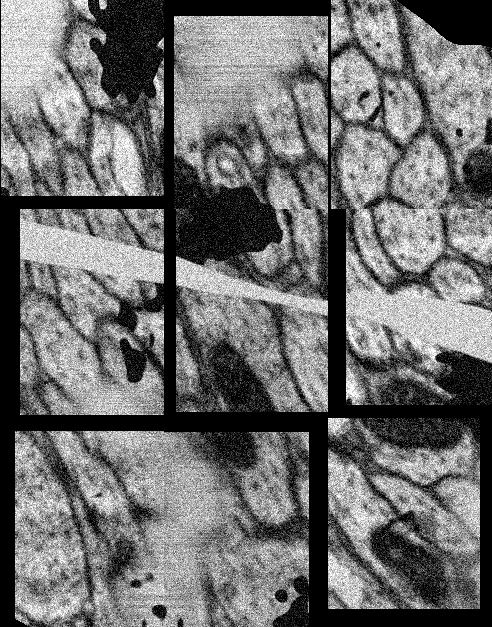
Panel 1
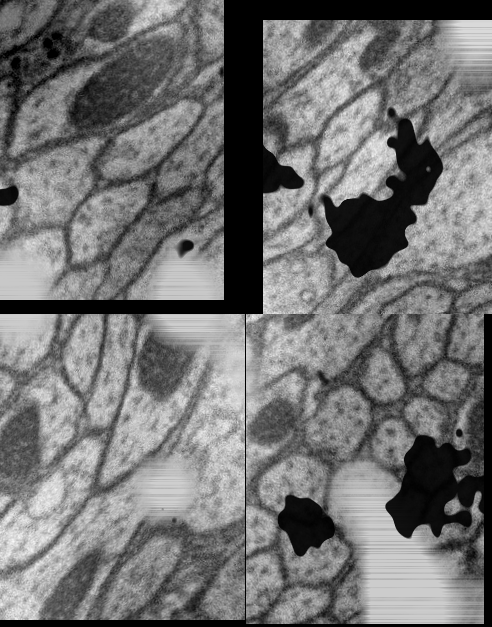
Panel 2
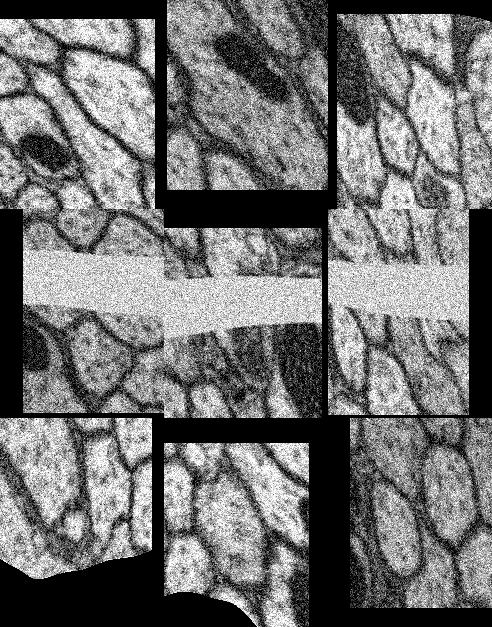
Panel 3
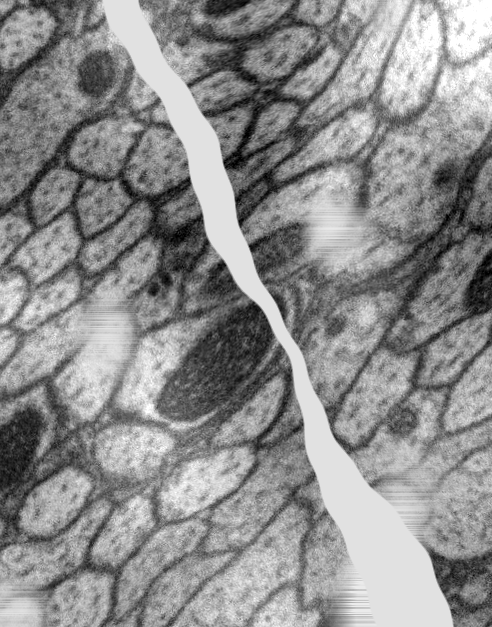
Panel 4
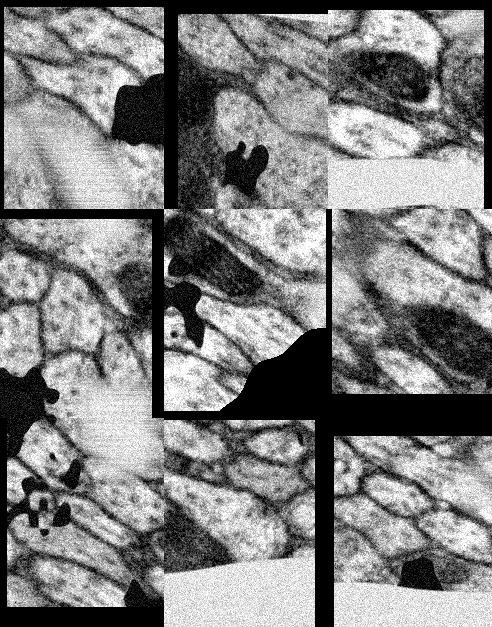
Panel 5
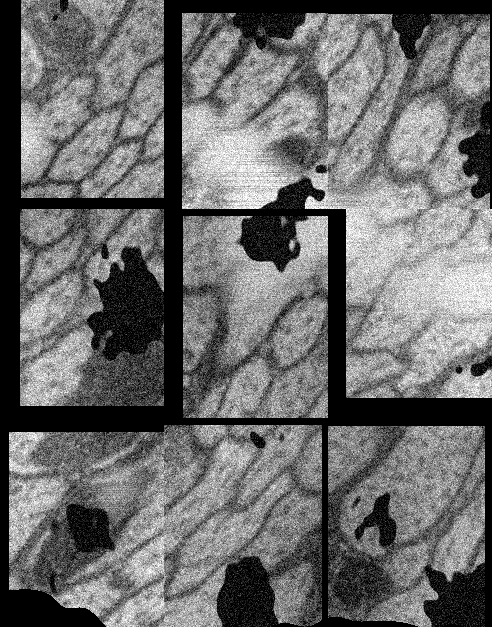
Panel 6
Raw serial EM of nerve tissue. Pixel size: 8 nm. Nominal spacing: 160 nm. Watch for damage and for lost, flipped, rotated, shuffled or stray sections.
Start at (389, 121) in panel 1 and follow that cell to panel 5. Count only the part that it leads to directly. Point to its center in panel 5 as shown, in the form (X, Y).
(18, 274)

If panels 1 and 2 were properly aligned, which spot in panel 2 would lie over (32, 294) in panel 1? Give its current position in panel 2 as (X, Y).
(273, 268)

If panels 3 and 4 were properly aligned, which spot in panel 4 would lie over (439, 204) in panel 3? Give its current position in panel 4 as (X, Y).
(382, 460)

